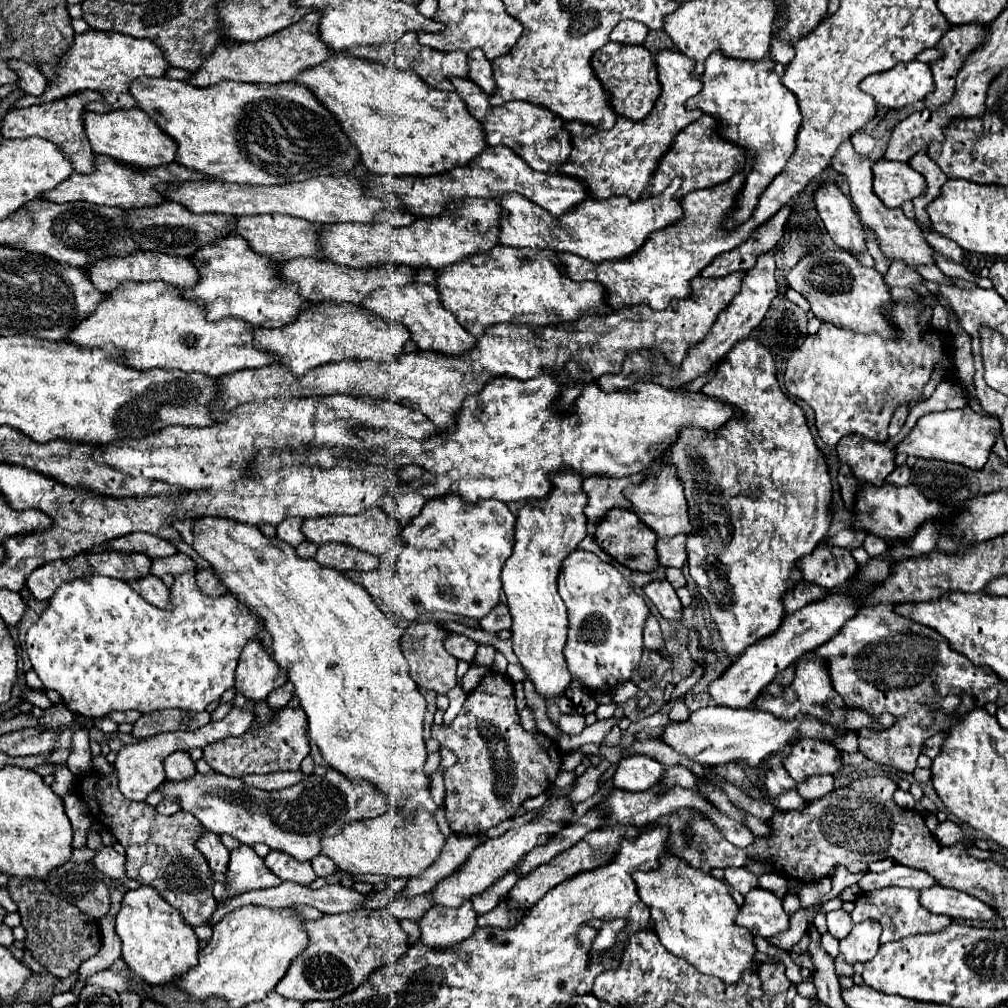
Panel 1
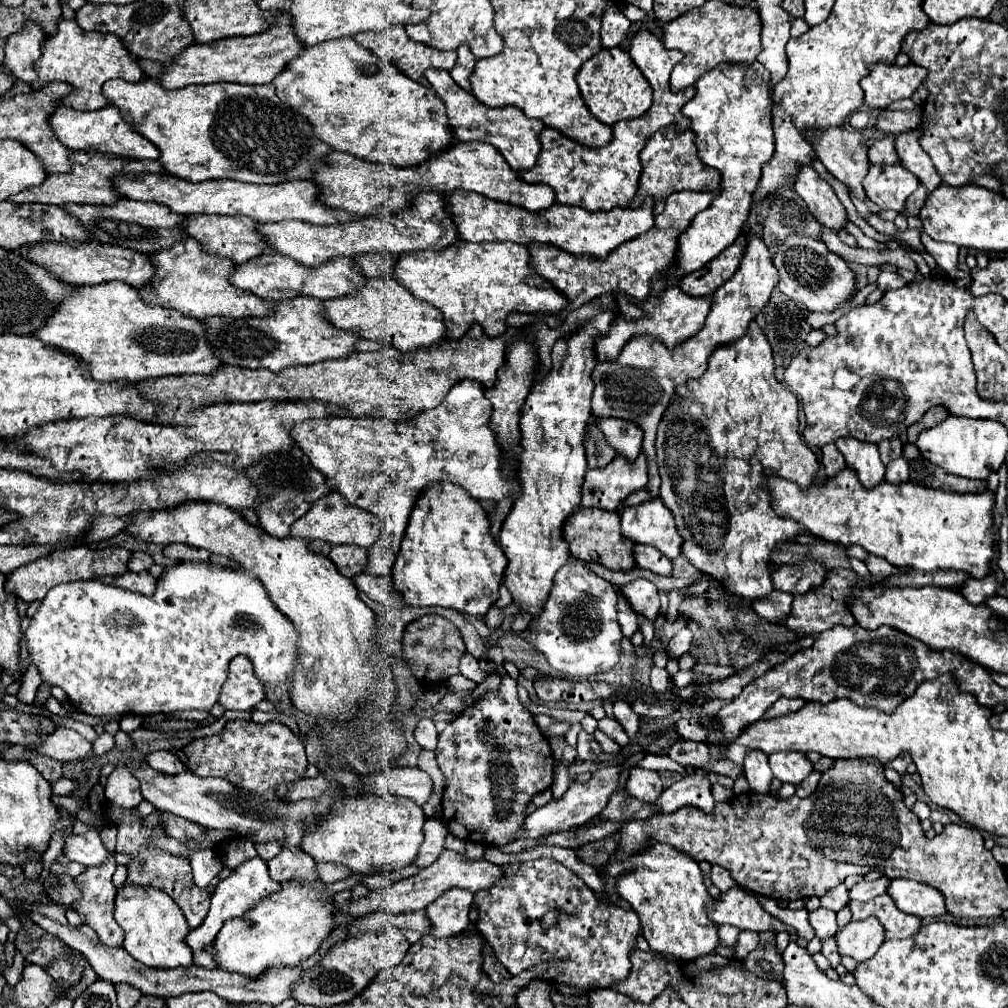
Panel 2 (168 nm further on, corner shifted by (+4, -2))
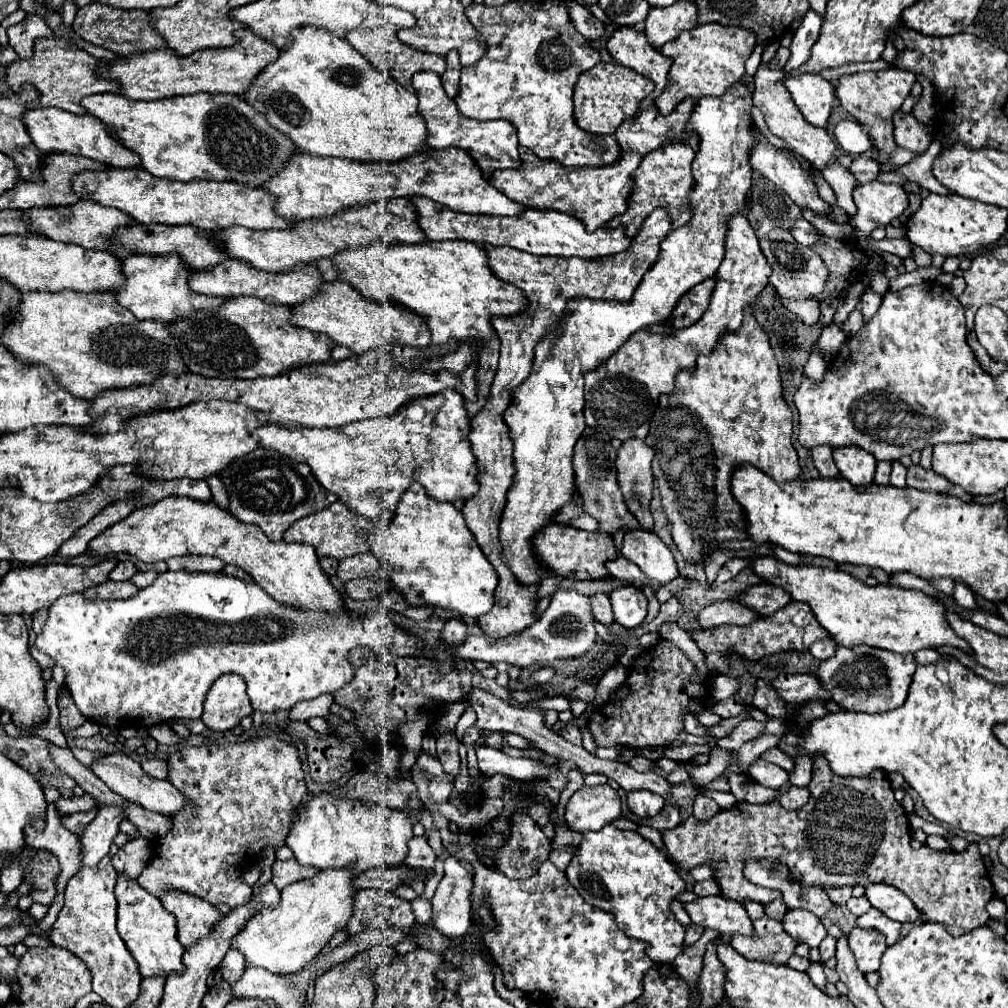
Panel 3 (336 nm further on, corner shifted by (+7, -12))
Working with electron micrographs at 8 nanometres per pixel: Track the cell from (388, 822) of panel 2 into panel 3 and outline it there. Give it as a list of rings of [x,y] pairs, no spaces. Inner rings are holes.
[[[327,793],[313,797],[299,809],[297,821],[285,839],[295,859],[305,867],[351,869],[355,875],[375,867],[399,867],[407,857],[407,841],[413,837],[413,821],[399,809],[377,803],[333,799]]]

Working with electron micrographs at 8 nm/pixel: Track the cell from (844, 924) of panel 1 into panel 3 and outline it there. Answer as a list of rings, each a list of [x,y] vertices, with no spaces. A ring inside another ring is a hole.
[[[789,909],[783,917],[783,927],[799,943],[807,943],[811,948],[818,948],[821,941],[827,937],[827,929],[821,919],[803,909]]]

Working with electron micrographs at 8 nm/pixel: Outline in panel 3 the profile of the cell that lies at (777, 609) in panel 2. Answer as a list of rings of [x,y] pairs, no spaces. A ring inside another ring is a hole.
[[[717,601],[709,607],[705,607],[703,611],[697,613],[697,619],[701,623],[701,627],[711,629],[711,627],[719,627],[725,623],[733,623],[733,625],[751,625],[751,621],[757,621],[761,615],[749,607],[745,607],[739,601]]]

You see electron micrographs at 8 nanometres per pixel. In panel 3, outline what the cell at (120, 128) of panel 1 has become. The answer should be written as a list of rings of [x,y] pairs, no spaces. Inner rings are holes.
[[[31,109],[23,115],[27,131],[33,139],[33,143],[43,151],[43,153],[73,153],[73,155],[83,155],[89,159],[95,159],[99,163],[105,163],[109,167],[119,167],[119,169],[133,169],[133,167],[141,167],[141,159],[129,151],[127,147],[123,149],[123,145],[113,139],[103,121],[99,121],[97,117],[91,115],[75,115],[75,113],[67,113],[61,109]]]

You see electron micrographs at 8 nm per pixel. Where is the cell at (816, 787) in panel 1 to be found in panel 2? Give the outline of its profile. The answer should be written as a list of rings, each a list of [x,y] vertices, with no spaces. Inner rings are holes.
[[[816,771],[810,773],[802,783],[796,785],[796,795],[798,795],[798,797],[808,797],[808,795],[816,789],[818,779],[820,779],[820,773],[816,773]]]

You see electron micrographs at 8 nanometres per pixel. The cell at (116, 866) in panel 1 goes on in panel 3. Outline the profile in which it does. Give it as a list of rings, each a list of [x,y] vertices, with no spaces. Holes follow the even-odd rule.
[[[49,805],[47,807],[47,817],[45,817],[45,829],[35,831],[33,827],[27,827],[25,829],[25,841],[33,849],[51,851],[57,857],[59,865],[61,865],[61,873],[57,877],[57,899],[49,905],[48,913],[39,923],[43,931],[48,931],[53,927],[57,915],[61,911],[65,883],[69,881],[71,875],[75,875],[83,867],[81,839],[61,827],[59,813],[55,811],[53,805]]]

